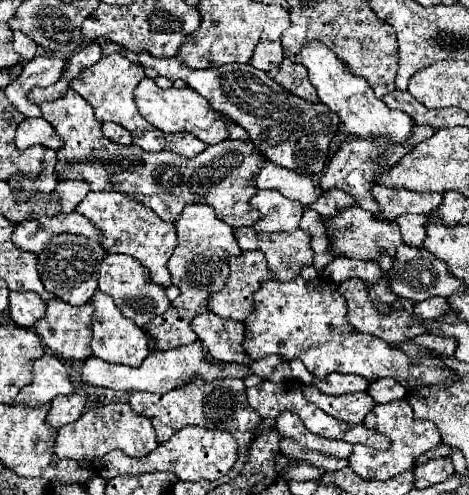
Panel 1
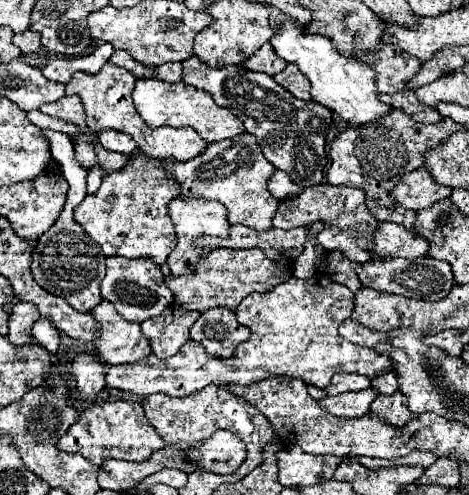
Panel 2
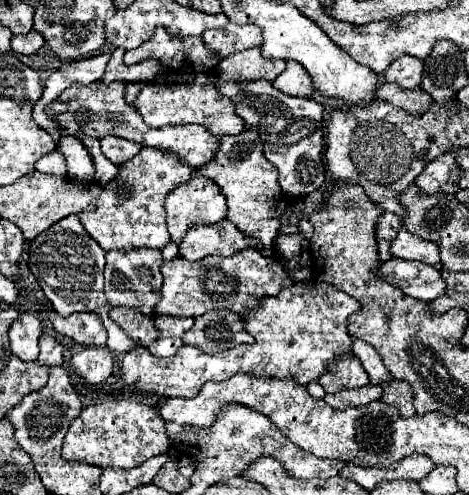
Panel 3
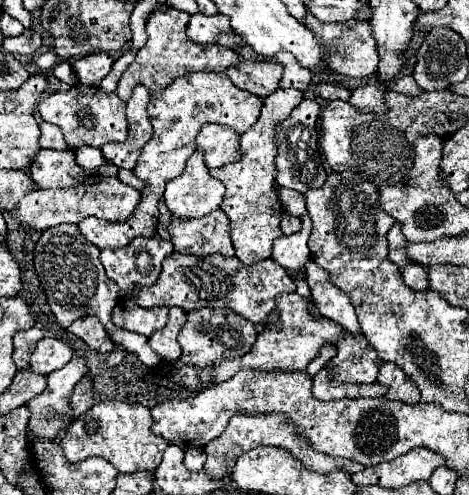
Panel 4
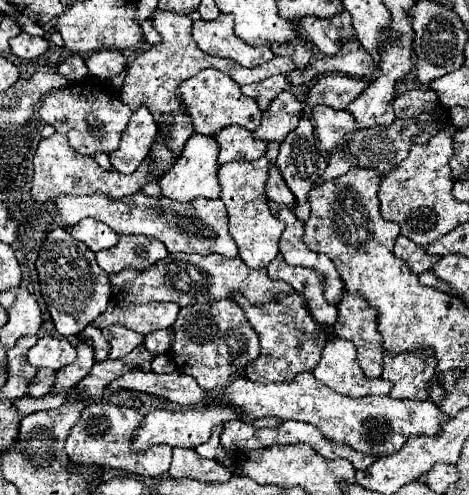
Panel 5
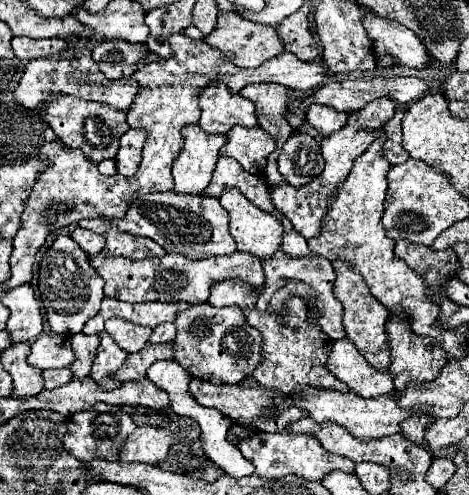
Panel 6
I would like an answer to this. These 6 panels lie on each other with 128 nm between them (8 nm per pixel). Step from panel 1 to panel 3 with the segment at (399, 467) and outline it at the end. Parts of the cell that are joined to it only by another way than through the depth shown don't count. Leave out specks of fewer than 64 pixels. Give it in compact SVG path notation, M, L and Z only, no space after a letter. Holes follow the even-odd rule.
M392 378L392 380L384 382L382 388L384 388L384 396L382 396L382 400L384 400L386 404L394 404L394 406L398 406L398 410L400 410L402 416L406 416L406 418L416 414L414 404L412 404L414 392L412 392L412 388L410 388L408 382Z

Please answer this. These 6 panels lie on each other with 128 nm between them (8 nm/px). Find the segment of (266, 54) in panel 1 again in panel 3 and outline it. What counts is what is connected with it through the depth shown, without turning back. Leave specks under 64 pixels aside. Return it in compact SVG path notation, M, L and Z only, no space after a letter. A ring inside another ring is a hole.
M258 48L236 52L218 64L222 80L244 82L244 80L268 80L274 82L278 74L284 72L284 60L268 60Z

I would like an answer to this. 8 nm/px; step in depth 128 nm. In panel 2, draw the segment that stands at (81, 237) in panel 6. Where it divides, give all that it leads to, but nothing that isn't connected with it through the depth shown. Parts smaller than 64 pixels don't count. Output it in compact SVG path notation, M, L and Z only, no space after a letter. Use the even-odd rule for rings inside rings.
M138 78L136 88L132 92L134 106L138 114L152 128L161 126L171 126L181 128L190 126L200 134L207 142L217 142L220 140L234 138L244 132L244 124L226 108L220 108L212 96L204 90L198 90L194 86L188 86L186 82L162 82L162 80L148 80L148 78ZM138 154L130 156L122 170L110 172L104 176L98 192L88 194L82 204L74 210L76 222L102 246L106 256L124 256L124 258L150 258L158 266L162 266L176 246L176 236L172 228L172 220L168 220L168 202L180 194L180 182L176 182L166 170L164 162L154 160L150 156Z

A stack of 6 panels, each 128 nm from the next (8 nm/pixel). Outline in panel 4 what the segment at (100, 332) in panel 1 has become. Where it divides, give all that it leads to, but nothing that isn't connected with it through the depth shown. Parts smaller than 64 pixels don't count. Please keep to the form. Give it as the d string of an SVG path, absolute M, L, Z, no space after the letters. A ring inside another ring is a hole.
M120 298L118 304L112 310L112 322L116 326L122 326L124 330L152 336L156 330L166 326L170 306L152 306L152 308L140 308L130 298Z

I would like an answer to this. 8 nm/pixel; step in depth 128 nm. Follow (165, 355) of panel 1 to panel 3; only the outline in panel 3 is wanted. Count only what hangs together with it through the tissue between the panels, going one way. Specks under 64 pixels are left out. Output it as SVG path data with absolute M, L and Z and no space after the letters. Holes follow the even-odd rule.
M318 280L292 284L280 290L278 296L264 298L254 312L244 316L248 332L256 338L252 346L242 344L222 354L206 354L198 348L182 346L172 358L156 358L146 348L134 348L124 356L122 374L126 384L136 392L166 398L192 398L206 382L224 382L238 372L278 378L294 376L300 378L300 384L308 386L310 380L318 380L318 376L324 374L324 368L328 368L336 356L350 352L348 316L356 312L358 306L352 296L330 284Z

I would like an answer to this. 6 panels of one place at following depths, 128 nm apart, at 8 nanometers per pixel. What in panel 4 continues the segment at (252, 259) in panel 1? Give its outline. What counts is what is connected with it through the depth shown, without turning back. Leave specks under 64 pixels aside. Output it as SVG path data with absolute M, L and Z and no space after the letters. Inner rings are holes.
M172 252L162 262L162 272L154 286L144 286L132 300L142 306L156 306L156 304L170 304L178 306L184 312L198 310L198 308L230 308L242 314L246 320L260 324L268 312L276 308L276 296L282 292L296 292L294 280L286 274L286 270L274 262L272 258L246 266L236 256L226 258L220 254L210 256L190 256L190 254L176 254Z

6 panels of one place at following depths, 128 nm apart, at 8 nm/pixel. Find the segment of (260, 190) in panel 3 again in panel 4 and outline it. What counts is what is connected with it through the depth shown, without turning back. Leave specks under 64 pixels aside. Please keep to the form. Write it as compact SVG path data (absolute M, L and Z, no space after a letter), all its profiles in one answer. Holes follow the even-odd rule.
M278 88L272 96L264 100L262 112L258 122L242 134L240 138L240 150L242 160L232 162L228 166L212 170L212 176L224 182L226 196L220 204L220 208L230 218L232 228L232 242L236 248L236 256L244 260L244 264L258 264L272 256L272 242L274 238L282 236L280 230L280 216L284 212L276 190L274 190L274 178L276 178L276 128L290 116L290 112L300 104L300 92L298 90L282 90Z

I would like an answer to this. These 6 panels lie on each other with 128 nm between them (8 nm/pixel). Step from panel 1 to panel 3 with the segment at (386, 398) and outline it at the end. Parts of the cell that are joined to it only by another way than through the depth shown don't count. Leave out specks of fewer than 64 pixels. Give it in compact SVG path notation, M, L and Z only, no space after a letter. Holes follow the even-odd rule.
M354 338L352 340L352 352L362 360L362 366L364 370L370 374L370 382L372 384L382 384L384 380L390 380L390 372L386 370L380 354L364 340L360 338Z

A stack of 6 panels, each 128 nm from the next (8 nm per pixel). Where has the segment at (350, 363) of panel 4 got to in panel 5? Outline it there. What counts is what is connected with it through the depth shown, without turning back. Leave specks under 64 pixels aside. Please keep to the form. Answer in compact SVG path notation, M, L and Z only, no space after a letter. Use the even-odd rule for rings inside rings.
M344 290L338 302L338 322L334 332L340 338L354 342L358 364L368 378L382 374L382 336L376 328L376 308L372 308L360 292Z

